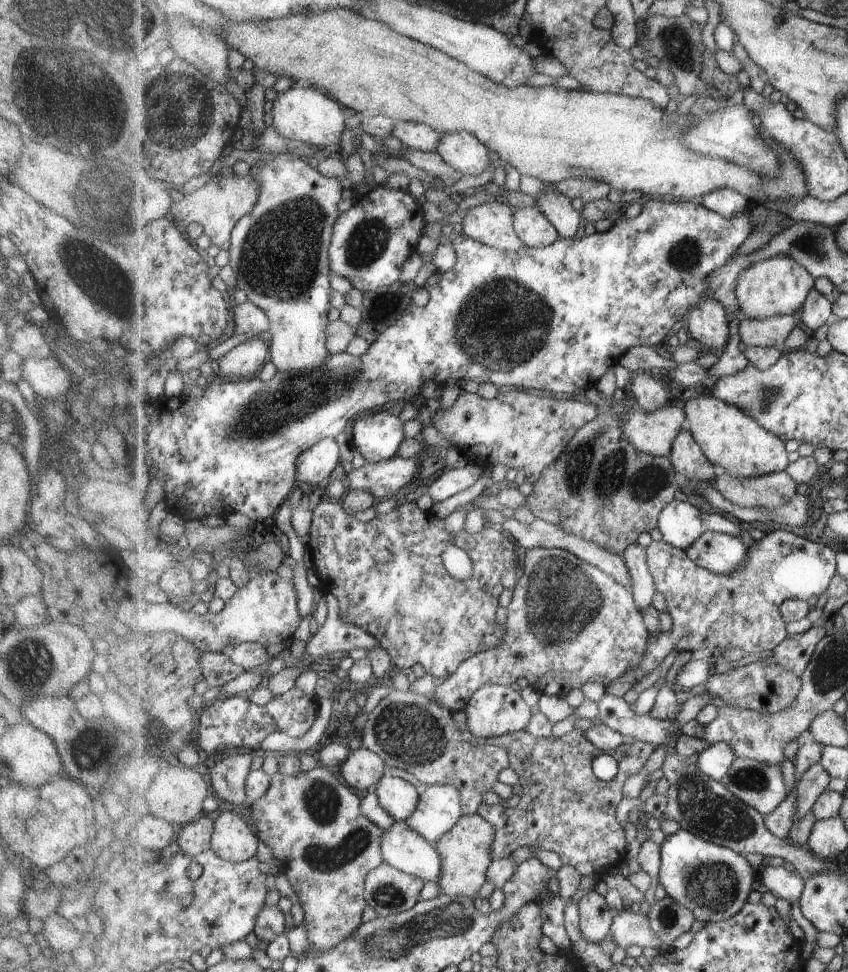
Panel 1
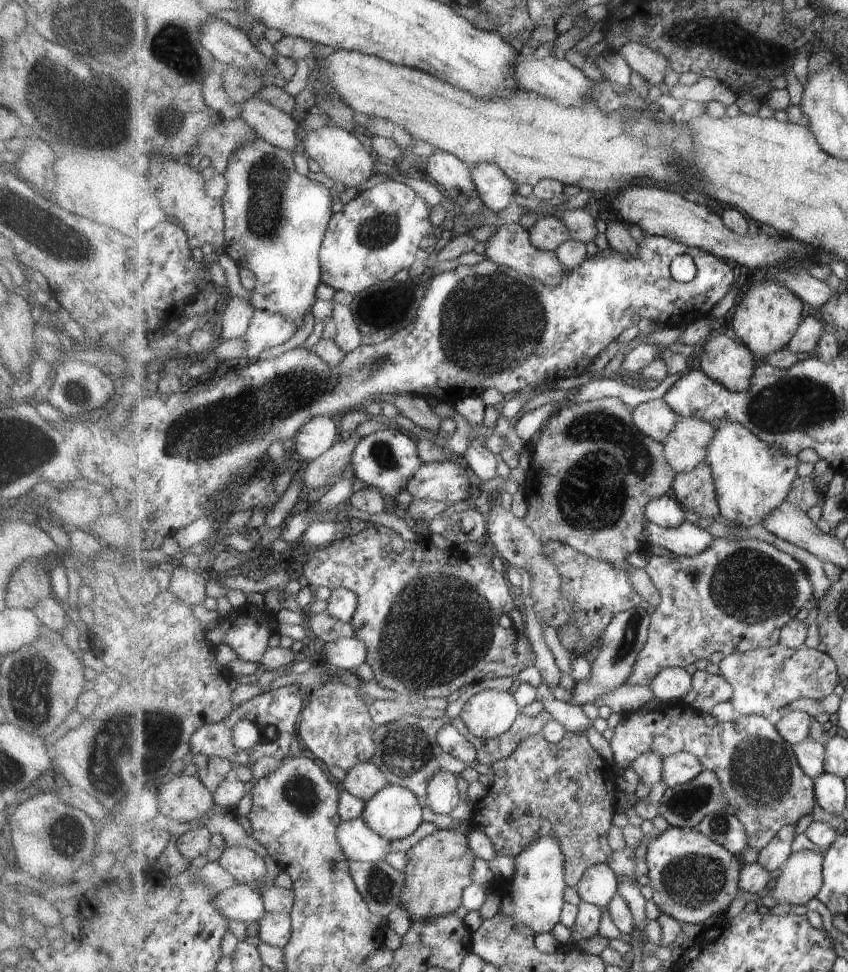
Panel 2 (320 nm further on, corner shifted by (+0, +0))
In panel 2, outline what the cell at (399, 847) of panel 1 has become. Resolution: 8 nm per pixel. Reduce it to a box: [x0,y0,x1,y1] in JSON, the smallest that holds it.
[338,817,391,863]

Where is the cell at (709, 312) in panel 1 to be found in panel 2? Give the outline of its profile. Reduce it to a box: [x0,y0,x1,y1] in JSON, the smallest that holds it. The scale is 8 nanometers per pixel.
[700,333,759,393]

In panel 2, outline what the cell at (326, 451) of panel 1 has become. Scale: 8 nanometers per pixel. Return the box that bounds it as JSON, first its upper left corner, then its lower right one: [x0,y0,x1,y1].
[295,416,339,462]

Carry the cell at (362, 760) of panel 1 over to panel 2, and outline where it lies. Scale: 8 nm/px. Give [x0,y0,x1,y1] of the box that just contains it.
[342,760,390,801]

